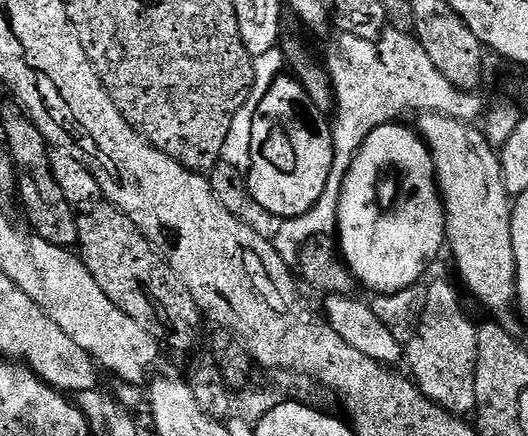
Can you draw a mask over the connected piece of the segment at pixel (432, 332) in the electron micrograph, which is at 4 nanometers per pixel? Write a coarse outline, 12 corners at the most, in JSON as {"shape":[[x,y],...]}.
{"shape":[[431,281],[416,383],[461,418],[482,403],[480,328],[450,281]]}

